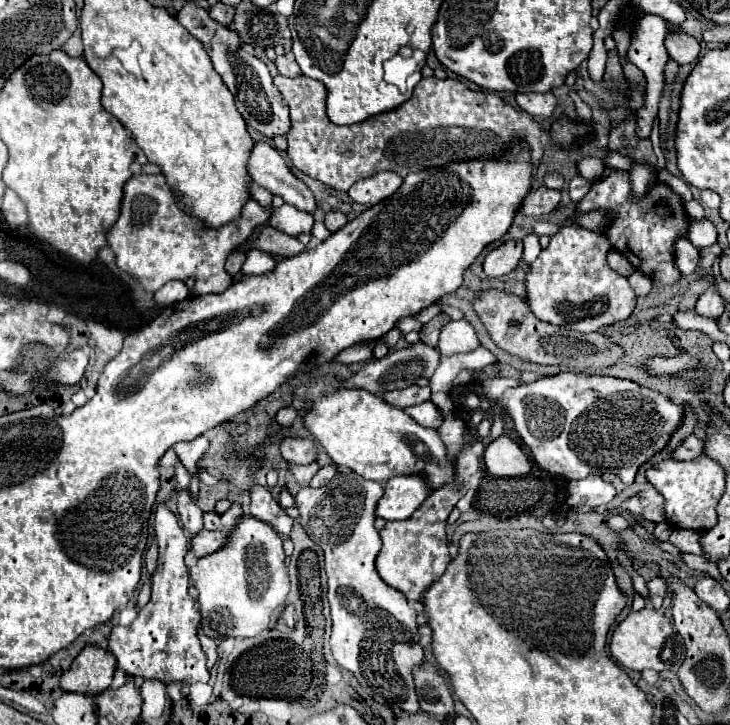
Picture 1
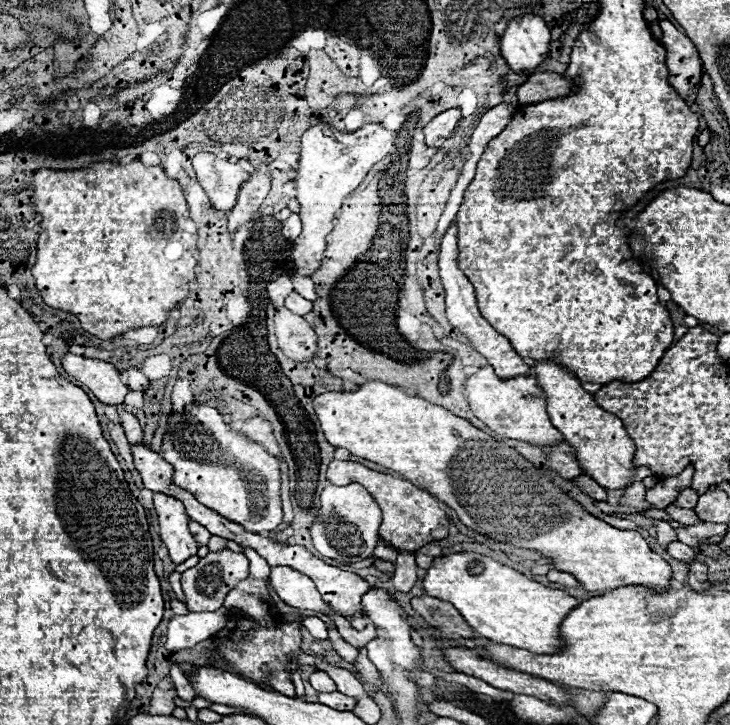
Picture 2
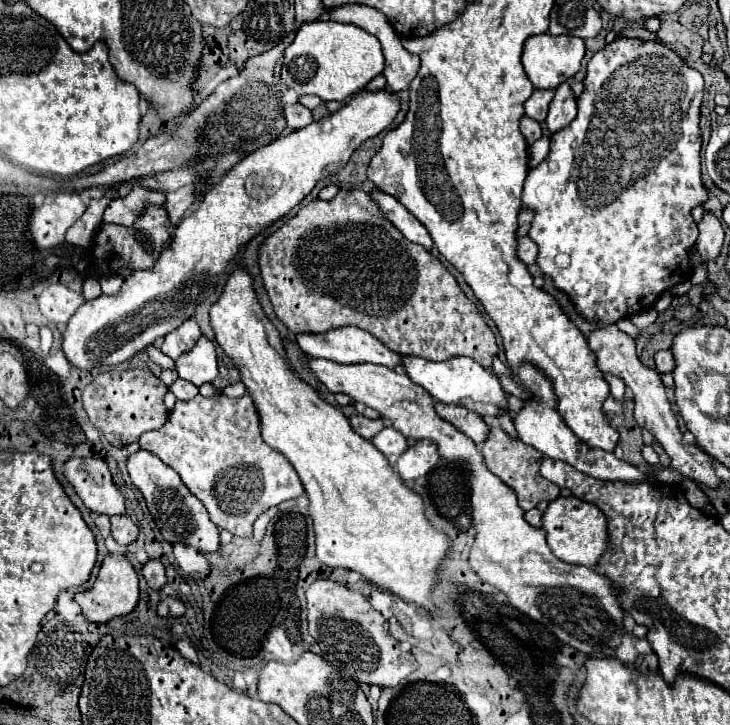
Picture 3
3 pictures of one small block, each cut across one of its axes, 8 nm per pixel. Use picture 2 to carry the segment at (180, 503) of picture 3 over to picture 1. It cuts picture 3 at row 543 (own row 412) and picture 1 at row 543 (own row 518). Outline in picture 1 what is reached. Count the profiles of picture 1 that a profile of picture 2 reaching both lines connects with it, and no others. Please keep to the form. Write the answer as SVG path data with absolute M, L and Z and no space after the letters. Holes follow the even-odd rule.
M242 518L236 530L228 534L228 544L200 558L190 568L190 574L196 578L198 602L202 606L202 630L216 640L248 638L264 632L272 610L286 600L290 590L282 540L270 524L258 518Z

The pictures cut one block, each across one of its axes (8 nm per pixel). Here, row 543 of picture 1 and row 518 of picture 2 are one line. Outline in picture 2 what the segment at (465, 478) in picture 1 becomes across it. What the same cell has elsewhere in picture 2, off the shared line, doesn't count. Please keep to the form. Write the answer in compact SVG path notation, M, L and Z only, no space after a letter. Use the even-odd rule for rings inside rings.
M332 460L326 472L328 482L336 486L344 486L350 482L362 484L376 500L376 504L382 510L382 526L380 526L380 536L390 542L396 550L402 552L416 552L422 546L426 546L432 540L442 540L448 536L448 516L446 512L438 506L432 494L426 490L416 488L408 480L400 480L376 470L370 470L358 462L350 460Z

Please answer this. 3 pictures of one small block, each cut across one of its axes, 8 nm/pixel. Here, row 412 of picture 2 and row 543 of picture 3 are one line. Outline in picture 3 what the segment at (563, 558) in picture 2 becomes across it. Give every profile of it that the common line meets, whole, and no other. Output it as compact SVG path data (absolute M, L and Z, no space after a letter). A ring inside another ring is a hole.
M244 268L234 270L234 274L230 276L222 296L210 310L210 320L216 332L216 342L240 368L242 382L260 410L264 442L290 460L306 488L306 494L310 498L308 510L316 530L318 560L330 568L354 570L362 574L362 578L372 586L404 598L428 612L436 612L432 590L436 584L440 562L450 554L450 538L428 522L428 518L424 516L422 496L402 482L402 478L388 464L382 452L376 450L370 440L358 436L350 428L348 418L336 406L322 400L316 390L294 376L288 362L284 360L280 334L264 316L252 288L252 276Z

